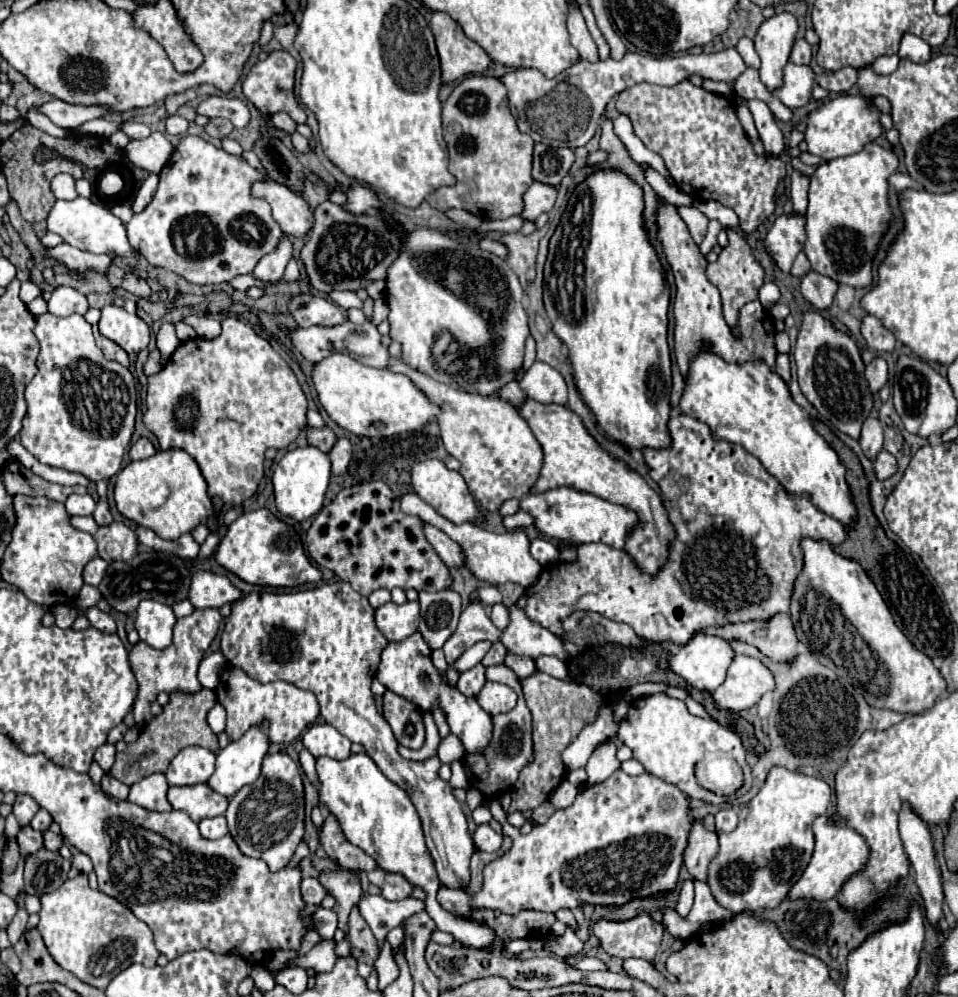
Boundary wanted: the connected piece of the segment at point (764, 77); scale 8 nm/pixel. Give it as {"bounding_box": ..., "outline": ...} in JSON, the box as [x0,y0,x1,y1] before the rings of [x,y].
{"bounding_box":[754,12,798,90],"outline":[[[790,12],[774,14],[758,28],[758,34],[754,38],[756,52],[762,60],[758,72],[760,80],[766,84],[768,90],[774,90],[782,84],[782,68],[788,62],[796,32],[798,22],[796,16]]]}

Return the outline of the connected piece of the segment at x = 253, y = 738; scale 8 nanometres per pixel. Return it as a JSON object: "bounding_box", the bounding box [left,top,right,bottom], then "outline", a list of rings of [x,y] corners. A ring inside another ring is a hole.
{"bounding_box":[208,728,266,798],"outline":[[[250,728],[240,740],[230,742],[218,752],[216,772],[208,780],[208,786],[226,798],[232,798],[240,788],[256,782],[266,752],[266,732],[262,728]]]}

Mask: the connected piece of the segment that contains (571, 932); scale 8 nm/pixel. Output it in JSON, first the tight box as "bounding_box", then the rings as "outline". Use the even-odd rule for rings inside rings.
{"bounding_box":[546,926,584,958],"outline":[[[572,926],[566,928],[566,932],[560,938],[554,938],[552,934],[548,936],[548,944],[546,950],[554,953],[561,958],[568,958],[572,954],[580,954],[584,948],[582,940],[576,936],[576,930]]]}

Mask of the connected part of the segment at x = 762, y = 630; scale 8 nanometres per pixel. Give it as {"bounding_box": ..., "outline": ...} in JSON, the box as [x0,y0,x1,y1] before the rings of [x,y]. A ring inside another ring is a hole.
{"bounding_box":[706,614,796,660],"outline":[[[774,614],[766,622],[740,622],[722,628],[706,628],[708,634],[718,634],[726,640],[740,638],[762,650],[772,660],[792,660],[796,656],[796,634],[790,614]]]}

